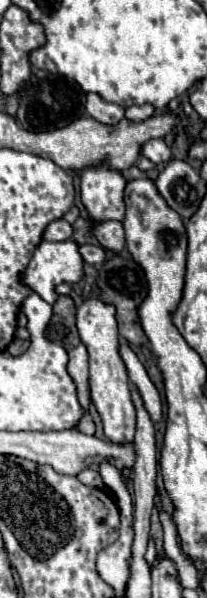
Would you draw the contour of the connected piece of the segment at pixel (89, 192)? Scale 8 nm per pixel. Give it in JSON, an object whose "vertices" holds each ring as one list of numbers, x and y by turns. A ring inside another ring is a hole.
{"vertices":[[101,164,97,168,85,168,81,172,80,197,91,218,89,230,105,220,123,220,125,184,125,178,119,172,111,170,107,164]]}

